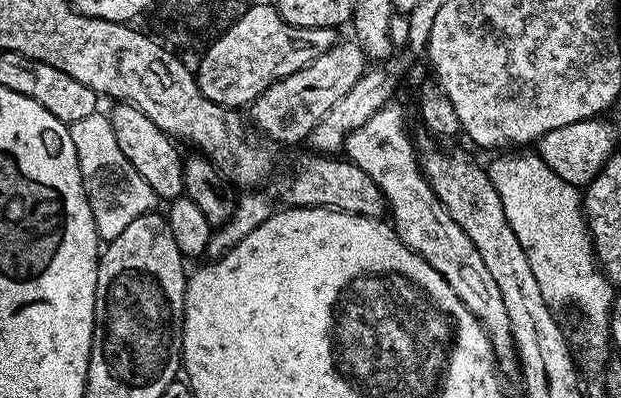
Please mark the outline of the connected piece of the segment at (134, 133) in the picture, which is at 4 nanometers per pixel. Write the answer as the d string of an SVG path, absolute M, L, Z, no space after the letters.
M117 104L114 107L114 110L109 110L107 115L120 151L135 166L143 180L151 186L158 199L172 200L182 197L185 188L181 167L183 154L173 147L176 146L174 139L164 134L137 106Z

